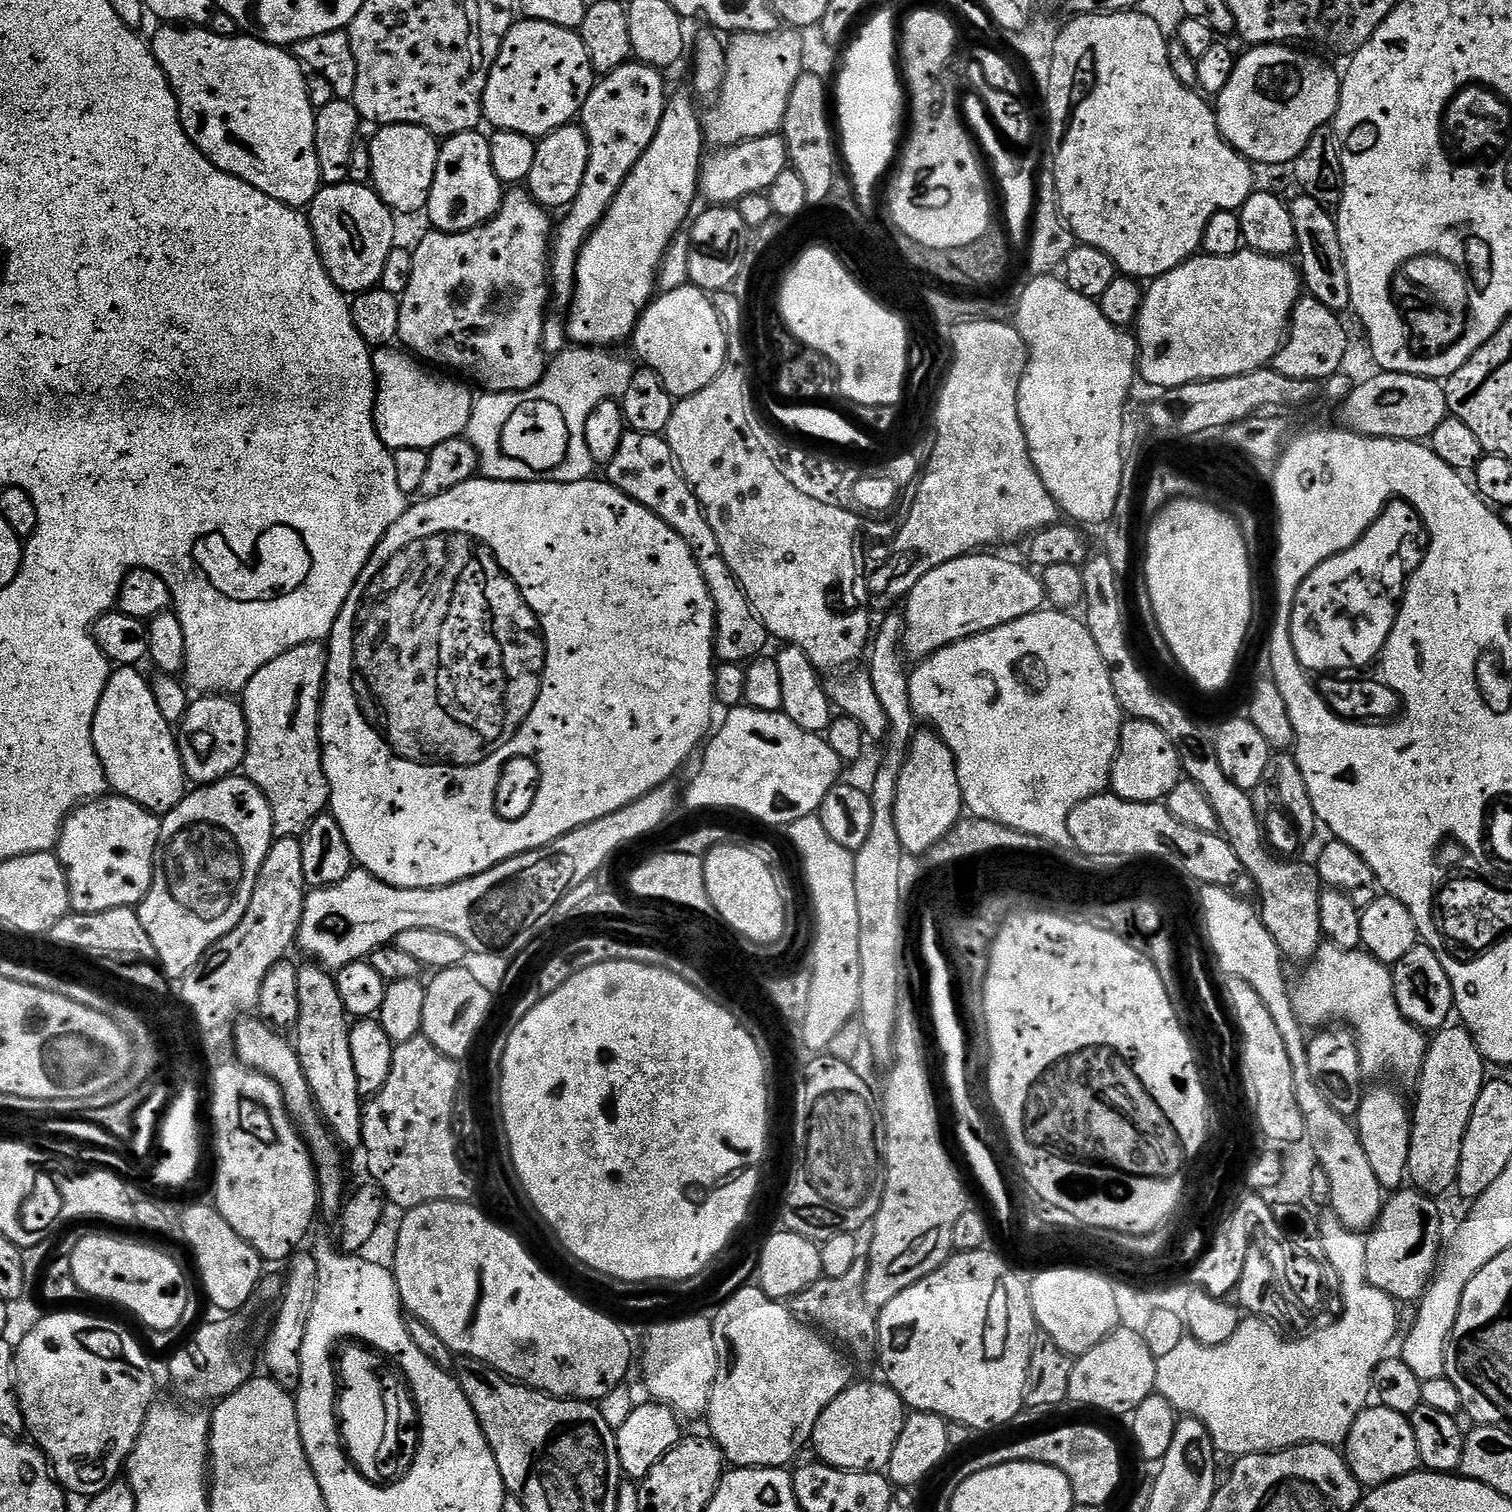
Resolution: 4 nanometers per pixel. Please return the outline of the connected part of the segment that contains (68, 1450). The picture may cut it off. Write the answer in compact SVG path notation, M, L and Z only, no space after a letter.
M56 1310L53 1311L56 1312L53 1316L41 1315L38 1326L34 1326L34 1330L30 1330L30 1334L26 1334L26 1338L22 1338L22 1342L15 1345L16 1396L20 1400L27 1435L32 1435L31 1443L39 1448L50 1461L51 1471L60 1487L64 1489L65 1493L72 1495L73 1492L76 1496L91 1498L97 1496L102 1490L106 1490L106 1486L117 1483L119 1476L116 1475L119 1472L121 1475L128 1457L131 1456L134 1446L138 1442L140 1431L148 1417L148 1411L152 1409L152 1405L157 1399L156 1376L152 1373L152 1364L148 1361L143 1346L122 1325L111 1324L108 1320L99 1320L96 1316L87 1316L84 1312L76 1311L80 1310Z

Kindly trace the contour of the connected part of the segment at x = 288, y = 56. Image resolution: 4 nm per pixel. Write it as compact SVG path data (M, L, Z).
M160 26L156 37L150 40L150 47L152 59L160 63L160 71L167 78L170 91L176 96L178 122L187 136L192 139L192 147L197 148L200 155L216 167L217 172L225 172L230 174L233 180L241 180L254 190L262 190L264 196L274 198L280 204L288 204L297 210L307 209L322 187L318 154L314 142L317 109L312 107L308 97L308 76L295 55L279 44L268 44L264 40L256 39L255 36L239 34L232 37L219 37L218 34L200 26Z

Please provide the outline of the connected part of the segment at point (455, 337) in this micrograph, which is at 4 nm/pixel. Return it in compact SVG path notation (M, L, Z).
M512 190L500 201L500 209L496 215L478 228L465 232L438 232L428 230L420 240L420 245L412 252L414 270L410 274L410 286L406 286L404 295L400 297L400 313L398 314L398 340L409 353L415 354L421 361L429 365L441 364L444 368L453 368L461 372L473 385L481 384L485 393L489 392L521 392L530 390L544 376L546 356L544 360L544 307L550 304L550 241L554 236L553 221L548 221L549 213L526 190Z

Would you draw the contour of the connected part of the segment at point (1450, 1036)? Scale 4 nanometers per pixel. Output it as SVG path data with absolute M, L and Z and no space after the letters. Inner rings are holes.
M1462 1026L1445 1027L1437 1031L1429 1041L1423 1066L1416 1078L1416 1109L1411 1109L1411 1132L1409 1134L1409 1160L1407 1179L1411 1187L1433 1197L1440 1198L1447 1188L1451 1189L1456 1182L1458 1162L1462 1158L1462 1138L1466 1138L1466 1126L1470 1122L1470 1114L1474 1114L1474 1102L1478 1102L1478 1094L1482 1094L1486 1083L1484 1068L1486 1062L1473 1042L1468 1030Z

